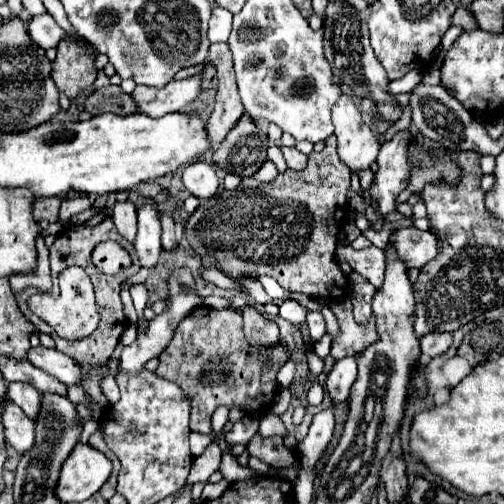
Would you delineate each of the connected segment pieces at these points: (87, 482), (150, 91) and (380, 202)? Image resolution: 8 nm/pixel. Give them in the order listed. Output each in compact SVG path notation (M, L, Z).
M77 443L61 467L57 499L61 503L85 501L101 489L111 475L111 461L89 443Z
M197 73L181 81L169 81L161 89L137 85L133 91L133 99L137 101L141 113L161 117L165 113L185 111L185 107L199 97L201 83L203 83L203 75Z
M399 131L391 141L385 141L381 145L377 157L377 171L373 177L373 185L369 187L369 195L375 199L383 223L389 223L385 217L397 211L397 195L407 187L409 139L409 131Z

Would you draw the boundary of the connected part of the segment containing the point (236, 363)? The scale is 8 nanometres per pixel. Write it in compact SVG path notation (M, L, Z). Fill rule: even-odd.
M197 307L175 329L171 343L159 355L157 375L177 383L191 401L191 429L197 433L213 435L211 415L217 407L243 407L251 417L261 419L267 415L277 399L279 383L277 371L291 359L291 351L285 343L271 347L251 347L243 337L243 319L239 311ZM261 357L271 359L269 371L263 371Z

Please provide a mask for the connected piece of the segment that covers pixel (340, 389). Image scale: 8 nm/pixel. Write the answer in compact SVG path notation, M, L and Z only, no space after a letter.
M345 357L341 361L337 361L331 369L331 373L327 375L327 383L325 389L331 397L333 403L345 401L349 397L349 389L353 385L353 381L357 379L357 361L355 357Z

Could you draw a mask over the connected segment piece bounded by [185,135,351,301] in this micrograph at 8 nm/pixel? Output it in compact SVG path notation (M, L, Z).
M331 135L331 137L327 139L325 149L323 149L321 153L311 153L311 155L309 155L307 167L305 167L303 171L287 169L285 173L279 173L271 183L261 183L261 181L257 181L255 177L247 177L247 179L241 181L241 185L239 185L237 189L233 189L233 191L223 189L221 193L217 193L217 195L213 195L211 199L203 201L203 203L191 213L191 217L189 217L187 223L185 223L187 241L189 241L191 249L193 249L193 253L197 253L199 257L203 257L203 255L217 257L219 269L221 269L227 277L231 277L231 279L235 281L235 285L243 287L243 291L247 291L245 283L243 283L245 279L259 279L261 275L269 275L269 277L277 279L279 285L281 285L283 289L287 289L287 291L299 291L299 293L305 293L305 295L325 297L325 299L331 297L329 301L335 301L335 299L337 299L337 289L339 289L339 299L345 299L345 297L349 295L349 279L343 275L343 271L341 271L341 267L339 267L339 263L337 263L337 259L335 259L335 247L337 247L337 233L341 233L341 223L343 223L343 217L345 217L345 213L347 213L349 177L351 177L351 171L339 161L339 157L337 157L337 139L335 139L335 135Z

